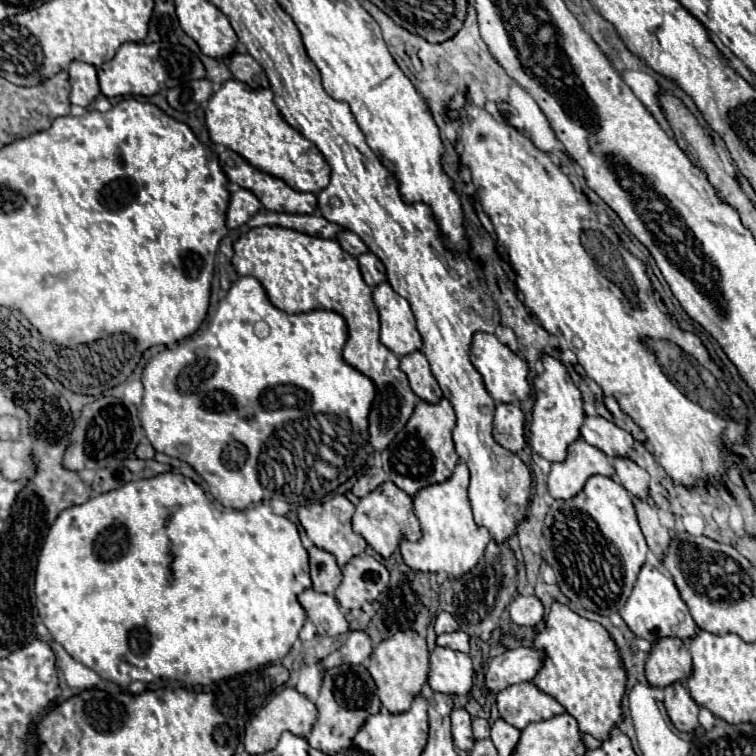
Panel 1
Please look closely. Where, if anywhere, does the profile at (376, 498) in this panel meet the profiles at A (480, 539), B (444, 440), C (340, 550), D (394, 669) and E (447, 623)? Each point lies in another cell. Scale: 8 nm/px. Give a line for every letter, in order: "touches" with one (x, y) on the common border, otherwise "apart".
A: touches (419, 527)
B: touches (400, 488)
C: touches (355, 531)
D: apart
E: apart

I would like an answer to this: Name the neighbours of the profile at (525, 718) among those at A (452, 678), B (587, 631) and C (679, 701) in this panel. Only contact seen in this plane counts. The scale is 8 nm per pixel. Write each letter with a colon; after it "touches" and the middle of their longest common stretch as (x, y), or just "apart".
A: apart
B: touches (550, 695)
C: apart

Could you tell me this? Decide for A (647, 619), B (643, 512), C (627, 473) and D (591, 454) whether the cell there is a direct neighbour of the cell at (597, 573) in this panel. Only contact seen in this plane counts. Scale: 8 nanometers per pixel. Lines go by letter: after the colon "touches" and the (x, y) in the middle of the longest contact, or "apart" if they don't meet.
A: touches (633, 586)
B: touches (639, 525)
C: touches (624, 487)
D: touches (583, 486)

